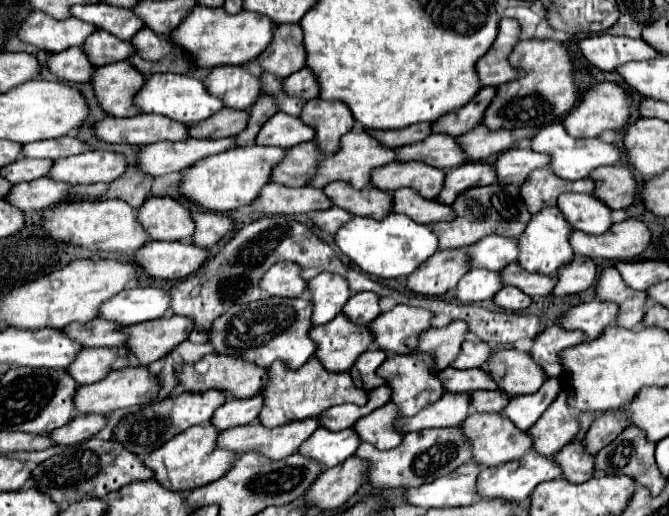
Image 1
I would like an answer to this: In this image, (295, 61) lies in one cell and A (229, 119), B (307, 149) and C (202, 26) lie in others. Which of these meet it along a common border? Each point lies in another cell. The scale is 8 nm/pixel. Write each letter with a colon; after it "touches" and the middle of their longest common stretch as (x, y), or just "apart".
A: apart
B: apart
C: touches (268, 43)

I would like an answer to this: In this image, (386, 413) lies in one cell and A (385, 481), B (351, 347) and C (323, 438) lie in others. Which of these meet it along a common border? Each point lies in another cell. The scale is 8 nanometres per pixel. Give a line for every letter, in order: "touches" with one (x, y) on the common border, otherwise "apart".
A: touches (379, 448)
B: apart
C: touches (356, 434)

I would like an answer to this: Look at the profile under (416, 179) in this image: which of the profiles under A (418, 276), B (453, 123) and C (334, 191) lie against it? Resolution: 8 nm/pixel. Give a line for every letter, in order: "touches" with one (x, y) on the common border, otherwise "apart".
A: apart
B: apart
C: touches (381, 189)

